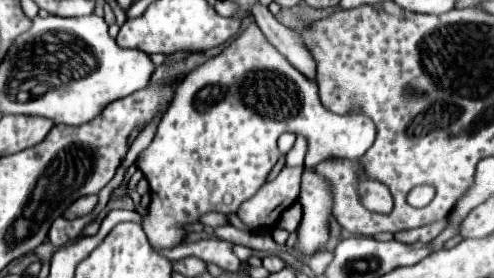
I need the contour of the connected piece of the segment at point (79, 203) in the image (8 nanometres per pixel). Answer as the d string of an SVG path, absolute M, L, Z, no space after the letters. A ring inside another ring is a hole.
M87 195L87 197L81 197L77 199L75 203L71 203L71 207L63 213L63 217L67 219L75 219L75 217L83 217L83 215L89 215L99 203L99 197L97 195Z

